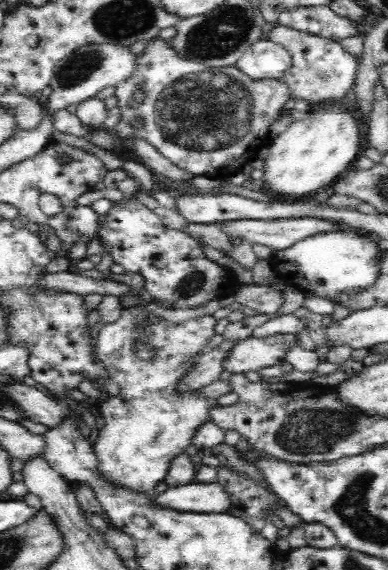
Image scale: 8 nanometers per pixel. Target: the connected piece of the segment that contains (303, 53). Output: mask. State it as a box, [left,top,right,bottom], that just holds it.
[268,25,360,108]

